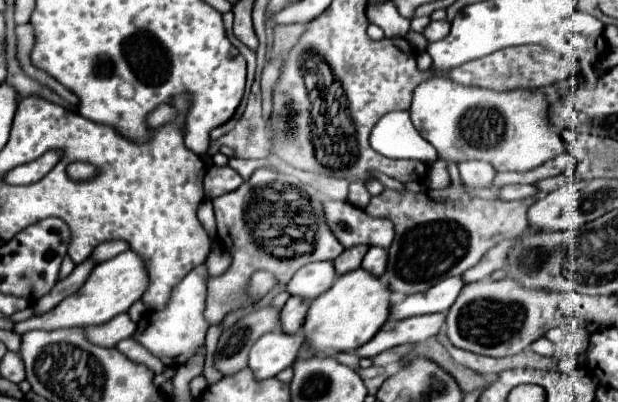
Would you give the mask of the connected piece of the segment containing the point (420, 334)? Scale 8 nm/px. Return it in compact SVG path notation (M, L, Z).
M418 315L418 317L408 317L400 321L386 321L382 329L368 341L366 345L358 347L358 357L376 357L378 351L392 349L396 345L406 345L406 343L418 343L432 339L440 333L442 325L446 321L446 315Z

